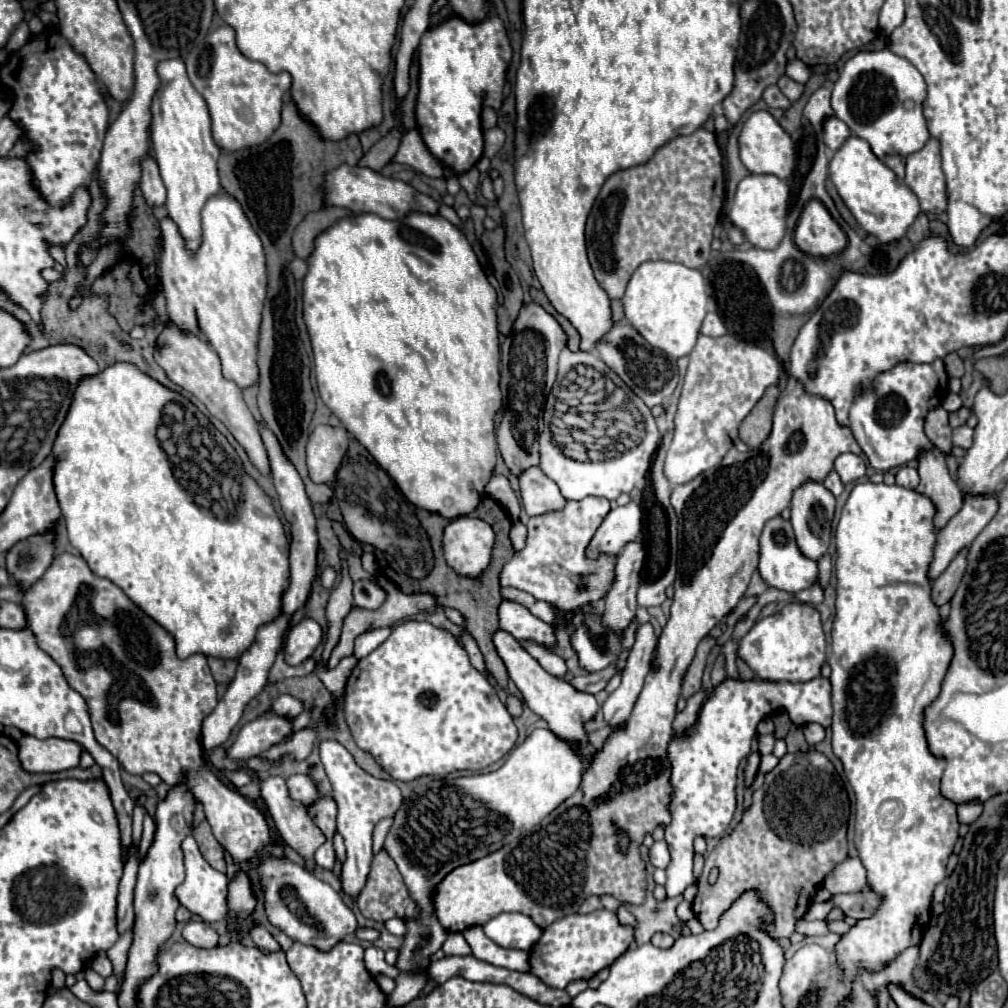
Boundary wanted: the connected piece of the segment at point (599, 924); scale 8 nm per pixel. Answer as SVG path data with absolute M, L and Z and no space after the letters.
M602 908L590 914L568 914L544 928L542 938L530 950L532 974L550 988L564 988L578 978L590 980L598 970L608 968L618 956L622 956L632 940L632 926L620 924L612 910Z

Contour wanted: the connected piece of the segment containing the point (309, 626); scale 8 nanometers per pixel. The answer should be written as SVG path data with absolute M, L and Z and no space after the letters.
M310 618L300 620L296 626L290 628L286 636L286 644L282 650L286 664L298 666L306 658L310 658L320 640L322 640L322 628L318 626L318 622Z

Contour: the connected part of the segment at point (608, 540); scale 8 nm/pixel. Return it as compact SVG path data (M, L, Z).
M632 500L626 506L616 506L604 518L602 526L594 534L588 556L598 554L618 554L628 542L636 540L642 528L642 512L640 506Z

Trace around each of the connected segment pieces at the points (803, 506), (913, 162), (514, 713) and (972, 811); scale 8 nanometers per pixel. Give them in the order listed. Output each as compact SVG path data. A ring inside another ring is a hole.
M806 480L802 482L802 486L798 486L792 494L792 504L790 504L790 522L796 534L796 542L798 548L802 550L804 556L818 560L822 554L826 554L828 546L830 546L830 522L834 516L834 494L830 490L826 490L826 486L822 482L814 482L814 480Z
M930 138L926 146L906 158L906 186L914 190L922 212L946 212L946 178L940 166L940 142Z
M508 694L508 698L506 698L506 708L508 708L508 712L510 712L512 718L522 716L522 700L520 700L518 696Z
M966 802L958 804L958 822L972 824L982 814L982 802Z

